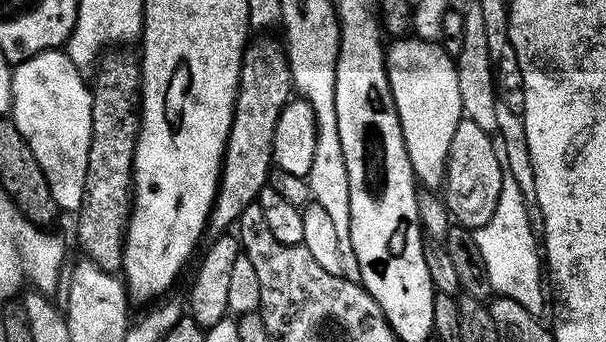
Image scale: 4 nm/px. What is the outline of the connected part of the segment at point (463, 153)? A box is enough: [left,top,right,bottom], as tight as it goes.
[442,118,506,231]

